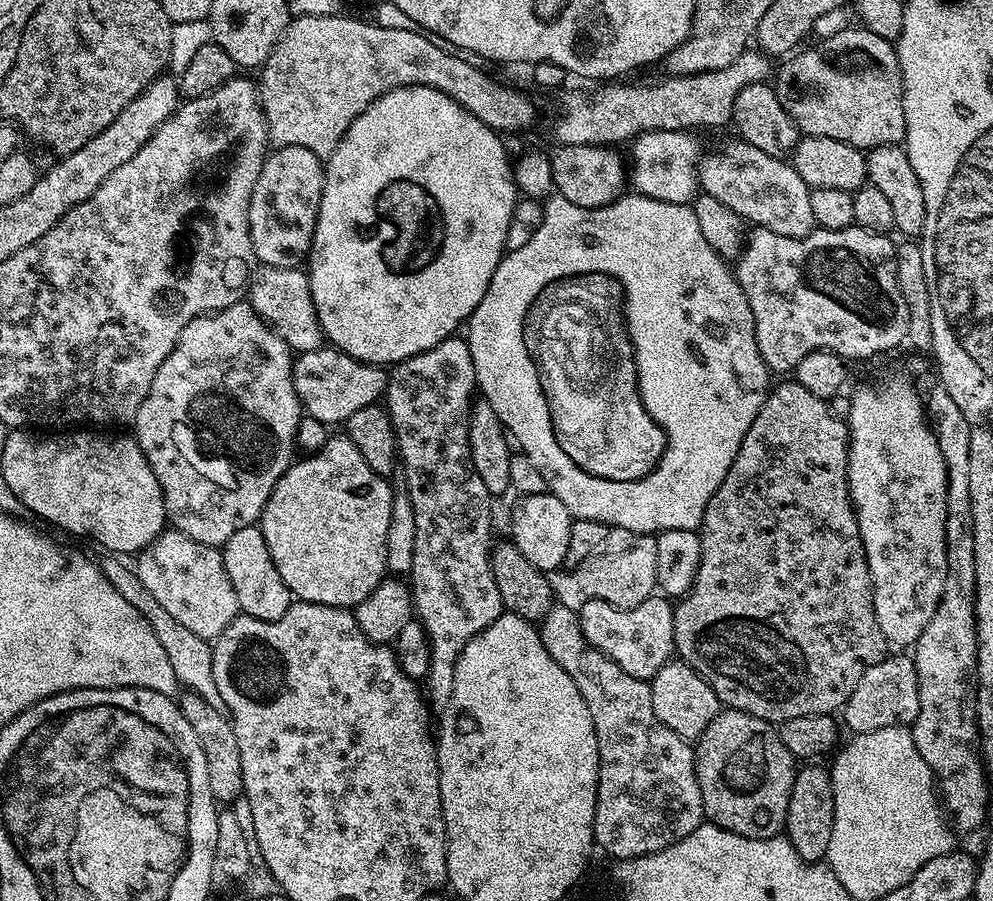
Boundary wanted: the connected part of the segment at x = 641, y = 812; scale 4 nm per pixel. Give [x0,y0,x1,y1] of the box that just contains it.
[538,602,705,860]

